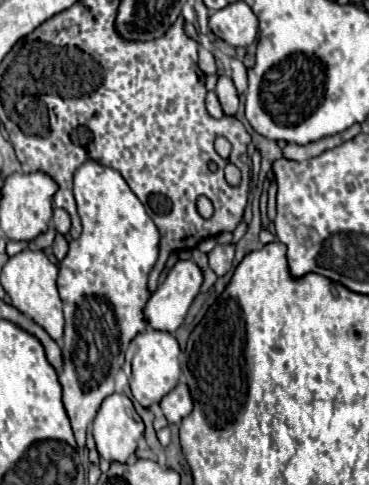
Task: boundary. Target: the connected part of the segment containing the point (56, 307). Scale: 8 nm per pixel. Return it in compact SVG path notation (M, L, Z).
M25 249L5 263L1 271L1 285L11 297L13 307L17 307L23 315L31 317L37 325L41 325L55 341L63 339L63 311L61 311L61 299L57 293L57 273L59 267L53 265L43 251L31 251Z

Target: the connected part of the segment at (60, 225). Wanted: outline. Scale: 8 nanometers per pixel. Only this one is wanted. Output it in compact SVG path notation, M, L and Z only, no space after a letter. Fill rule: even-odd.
M55 207L53 209L53 223L55 223L55 229L59 231L59 233L67 233L69 231L69 227L71 227L71 221L69 221L69 215L67 215L67 211L63 211L63 209L59 209L59 207Z

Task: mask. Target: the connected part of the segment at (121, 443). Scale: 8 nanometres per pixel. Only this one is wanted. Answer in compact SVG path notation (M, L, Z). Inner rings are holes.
M121 393L109 395L93 421L93 437L97 451L107 461L125 463L137 449L145 425L137 415L129 397Z

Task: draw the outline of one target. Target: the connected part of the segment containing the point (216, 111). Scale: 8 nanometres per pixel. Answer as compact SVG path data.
M209 91L207 93L207 111L209 111L209 115L211 117L223 117L223 111L221 111L221 105L219 105L219 101L217 101L217 95L215 95L215 91Z

